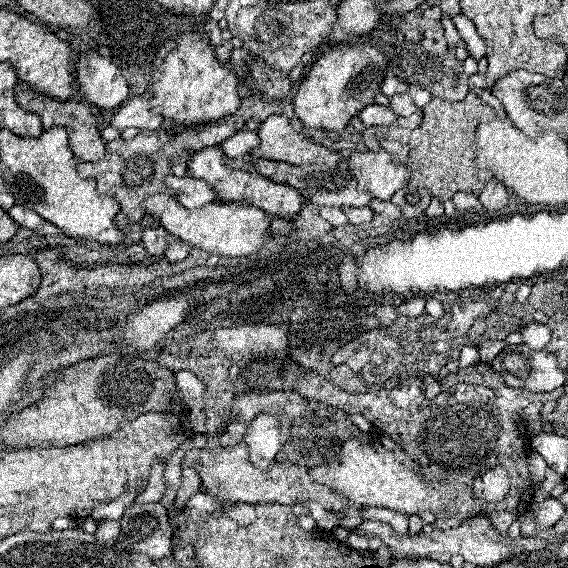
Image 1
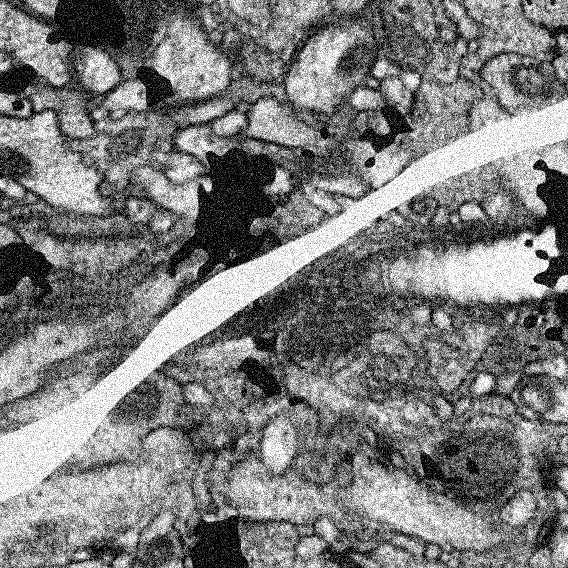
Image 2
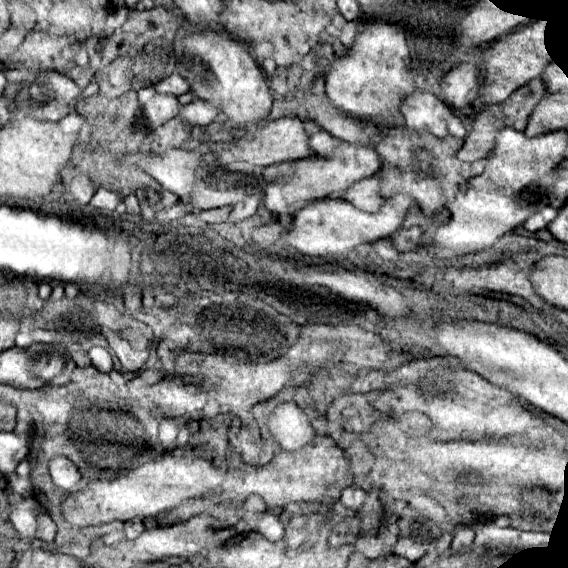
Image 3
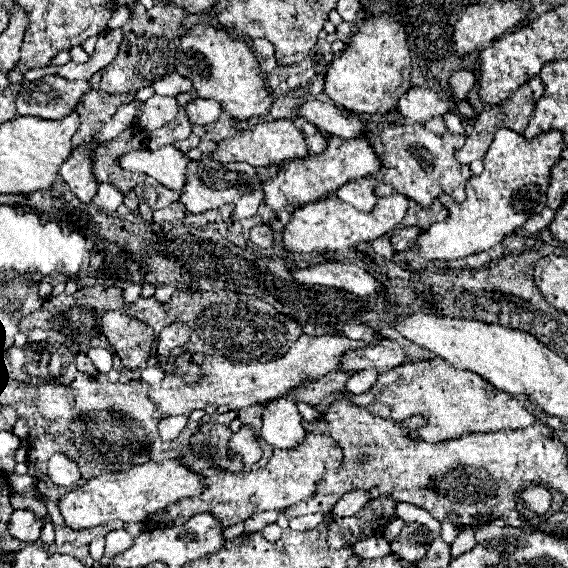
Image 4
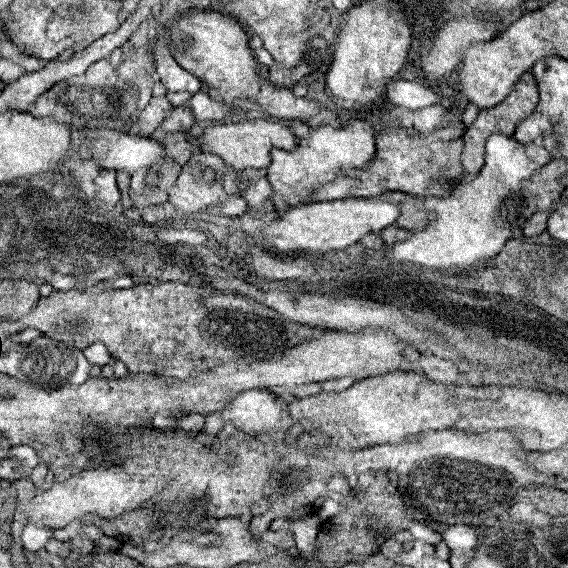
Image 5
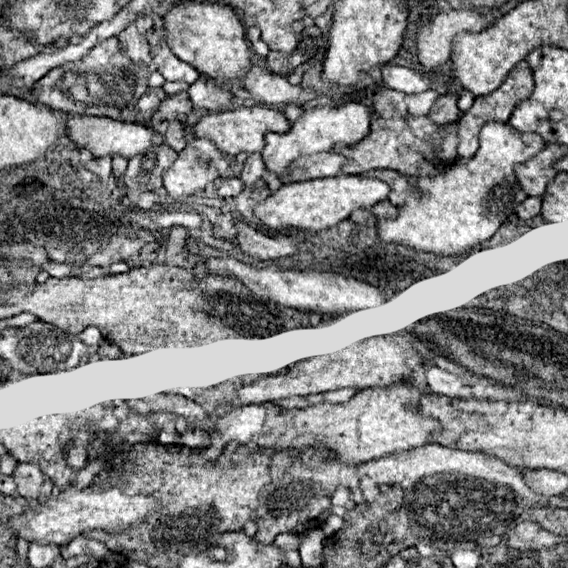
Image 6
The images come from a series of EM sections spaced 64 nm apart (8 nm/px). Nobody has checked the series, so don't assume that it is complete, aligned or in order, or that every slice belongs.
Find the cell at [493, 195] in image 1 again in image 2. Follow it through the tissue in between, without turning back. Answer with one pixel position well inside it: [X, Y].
[497, 208]

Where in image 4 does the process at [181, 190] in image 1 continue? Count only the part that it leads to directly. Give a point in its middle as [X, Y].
[361, 194]

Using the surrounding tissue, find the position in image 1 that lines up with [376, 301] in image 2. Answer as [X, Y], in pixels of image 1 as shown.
[374, 297]

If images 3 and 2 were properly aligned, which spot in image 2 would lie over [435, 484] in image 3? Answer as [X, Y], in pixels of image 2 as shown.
[147, 509]

